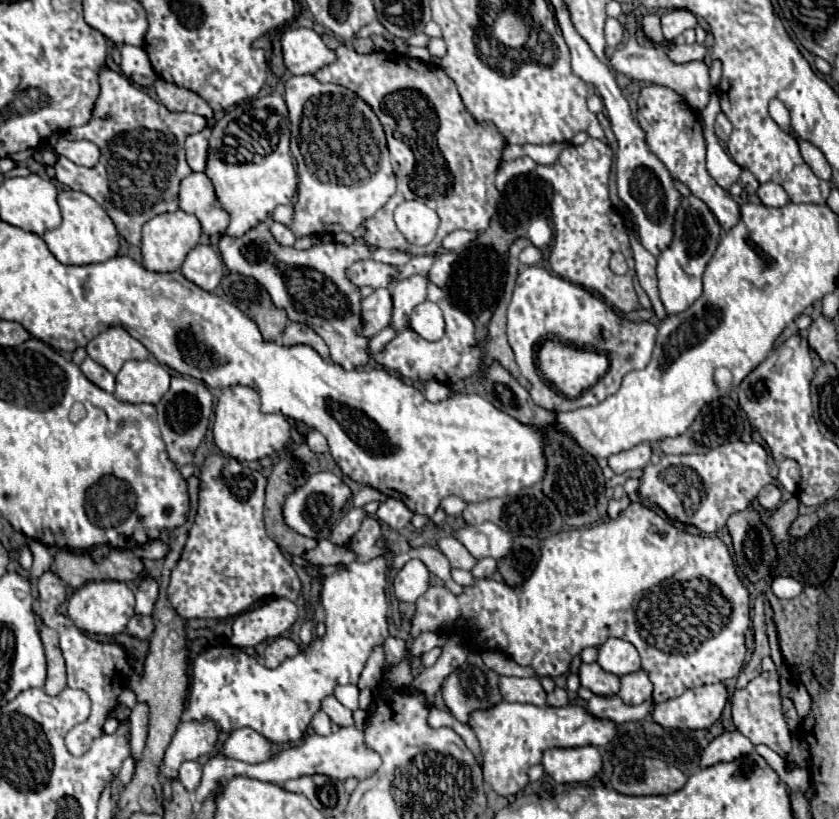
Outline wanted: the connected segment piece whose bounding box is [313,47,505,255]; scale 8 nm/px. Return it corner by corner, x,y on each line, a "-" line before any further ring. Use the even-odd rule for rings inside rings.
339,47
335,55
337,59
321,67
313,77
321,83
343,85
369,103
385,129
397,177
397,193
379,213
363,223
365,243
371,247
409,247
413,255
433,255
441,249
443,237
457,229
483,233
497,209
499,191
495,187
495,173
505,147
495,127
473,121
463,107
455,83
437,65
425,65
407,55
397,55
395,63
383,51
361,55
353,47
-
407,199
423,201
441,219
437,237
425,247
407,245
401,231
397,231
393,211

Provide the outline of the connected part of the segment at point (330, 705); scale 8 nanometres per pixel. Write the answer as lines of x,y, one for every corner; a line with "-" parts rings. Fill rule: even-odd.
333,695
325,697
323,703
321,703
321,709
331,717
333,723
337,723
339,727
347,727
347,725
353,725
353,717
351,717
351,709
343,707

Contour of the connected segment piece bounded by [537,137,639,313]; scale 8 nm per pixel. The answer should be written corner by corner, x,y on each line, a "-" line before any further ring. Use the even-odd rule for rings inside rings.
589,137
583,145
567,145
555,165
539,165
537,173
553,185
551,220
554,241
549,255
551,271
575,285
585,287
593,295
599,295
609,305
617,305
619,311
627,313
637,309
639,301
633,291
635,262
632,255
628,229
625,221
616,212
607,191
607,179
613,163
613,153
607,143
-
613,251
621,251
627,259
629,271
615,275
609,269

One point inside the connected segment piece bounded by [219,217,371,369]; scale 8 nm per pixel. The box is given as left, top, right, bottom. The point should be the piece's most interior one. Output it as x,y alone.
311,286

